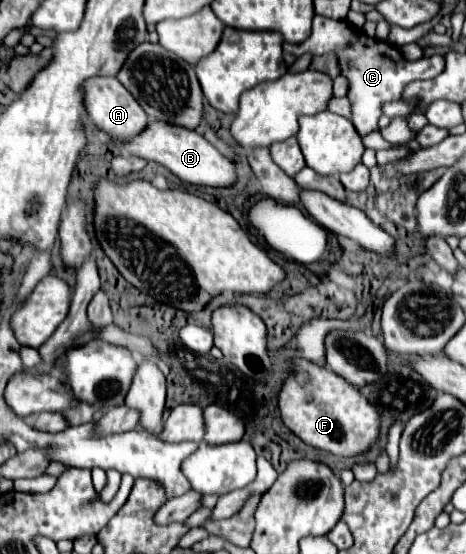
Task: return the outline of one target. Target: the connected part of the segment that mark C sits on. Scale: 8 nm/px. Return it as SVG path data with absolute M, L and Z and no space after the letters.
M314 16L312 34L300 44L284 42L284 52L294 54L296 58L300 54L336 54L340 74L348 80L348 100L352 104L350 120L360 136L366 136L380 128L378 120L382 116L382 104L402 100L402 92L410 82L432 80L444 70L444 56L440 54L412 62L406 60L396 46L366 36L362 30L352 28L346 20L332 20L326 16Z

